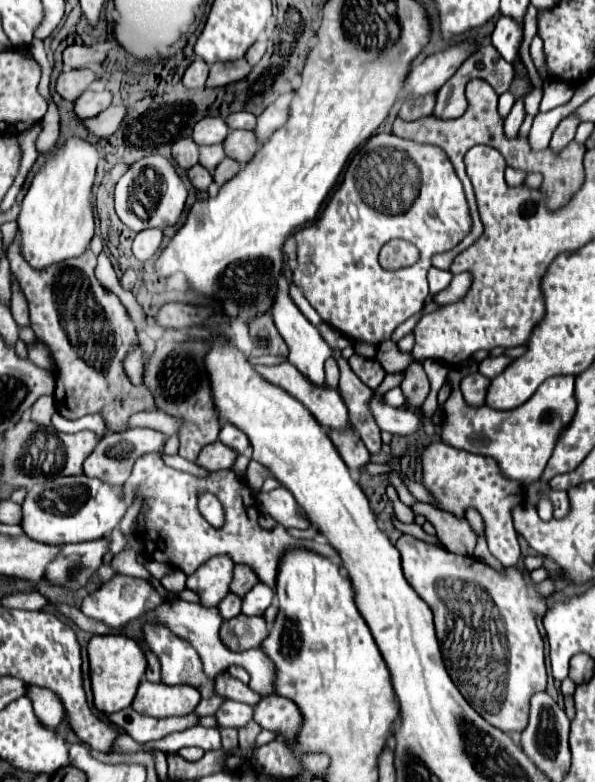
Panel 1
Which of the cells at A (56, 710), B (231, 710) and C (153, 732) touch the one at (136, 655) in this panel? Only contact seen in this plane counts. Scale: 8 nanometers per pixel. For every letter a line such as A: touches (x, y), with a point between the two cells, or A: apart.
A: apart
B: apart
C: touches (118, 711)

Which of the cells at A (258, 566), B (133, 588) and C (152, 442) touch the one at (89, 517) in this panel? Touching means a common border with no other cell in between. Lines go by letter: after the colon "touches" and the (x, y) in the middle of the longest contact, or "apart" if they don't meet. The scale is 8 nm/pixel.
A: touches (124, 492)
B: apart
C: touches (102, 479)

